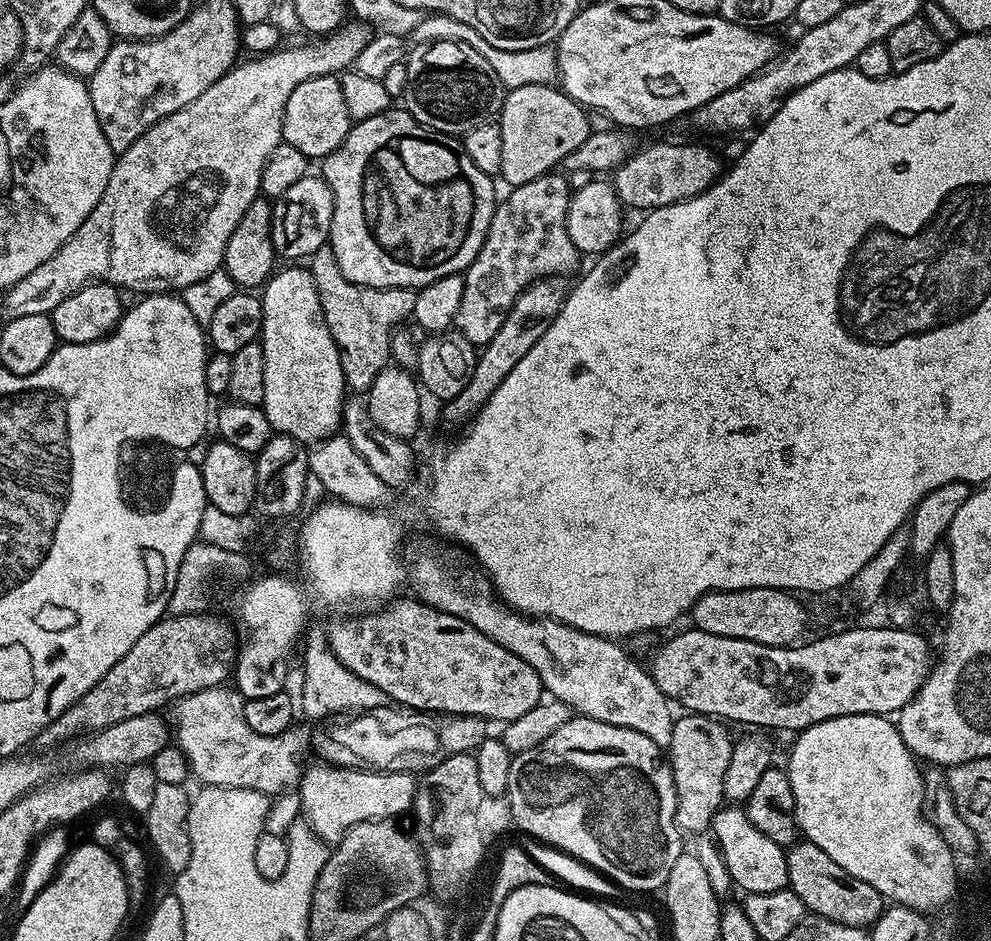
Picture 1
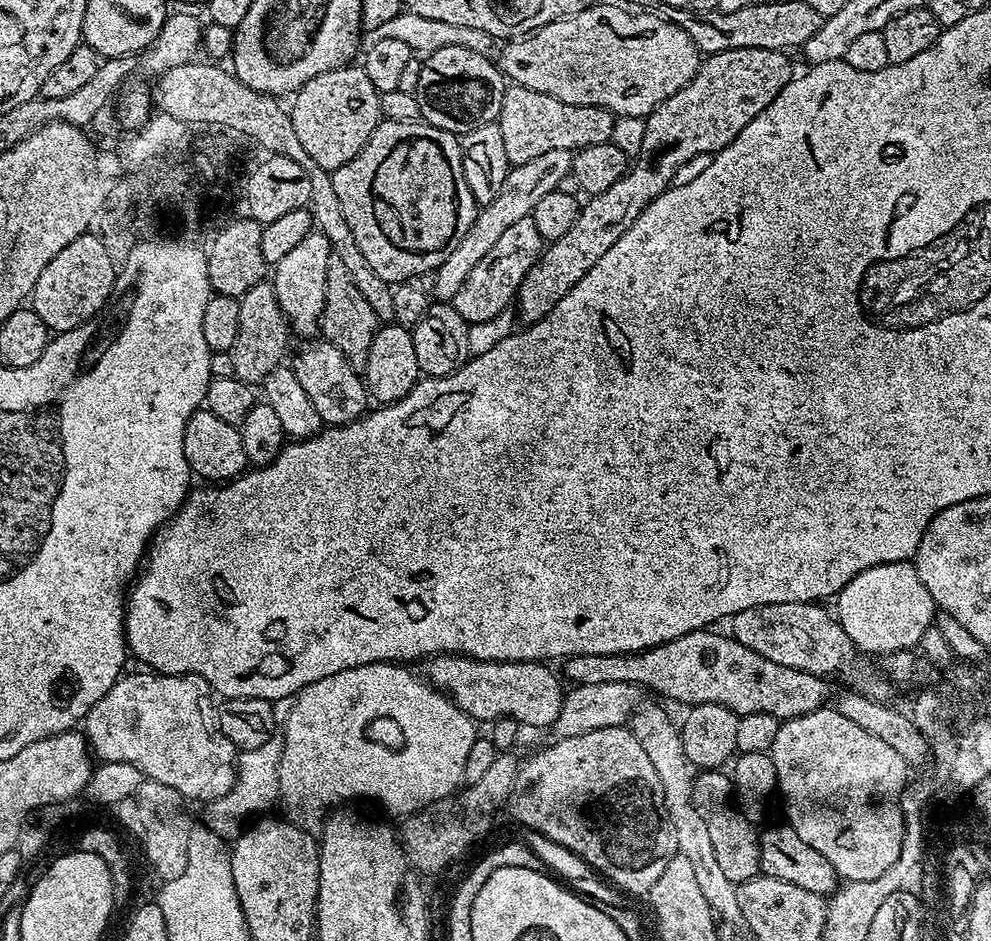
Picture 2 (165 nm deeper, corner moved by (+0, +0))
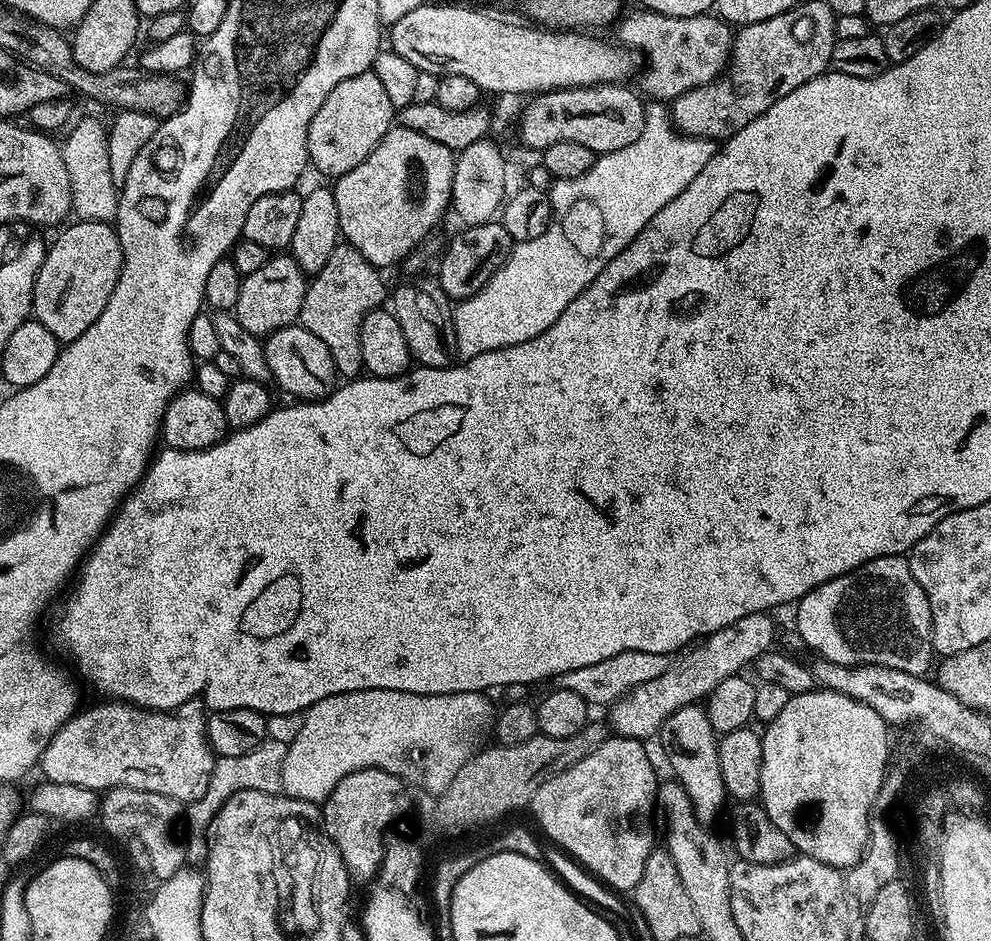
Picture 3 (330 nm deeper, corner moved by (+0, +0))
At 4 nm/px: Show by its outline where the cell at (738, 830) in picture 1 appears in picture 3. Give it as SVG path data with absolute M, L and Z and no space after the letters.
M697 703L682 706L682 710L674 710L674 714L662 722L659 740L660 748L672 767L671 775L690 794L694 814L703 824L711 825L724 808L726 793L722 770L718 766L718 734L710 726L707 707Z

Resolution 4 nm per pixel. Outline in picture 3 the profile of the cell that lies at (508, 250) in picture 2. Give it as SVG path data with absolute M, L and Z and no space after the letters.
M500 222L469 224L460 231L464 232L449 239L447 248L443 249L438 260L438 283L452 302L459 302L478 294L478 290L482 290L482 286L486 286L486 282L490 282L490 278L504 265L504 259L514 247L510 234L506 234L503 223Z

